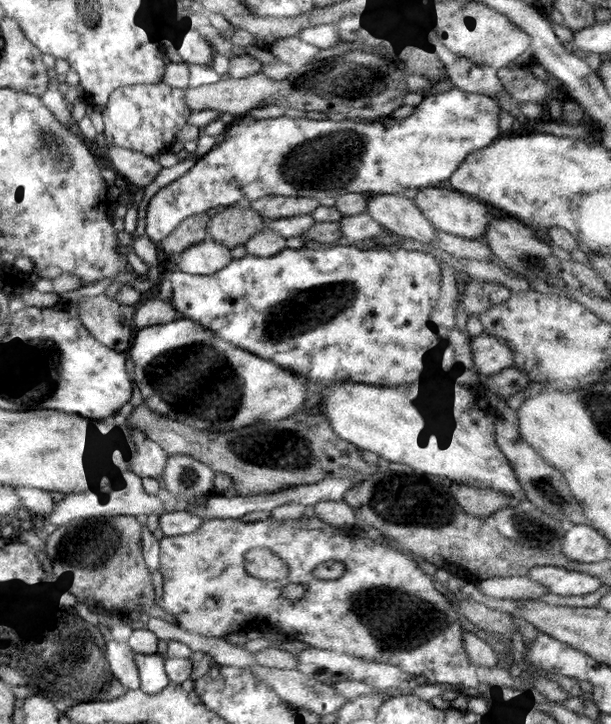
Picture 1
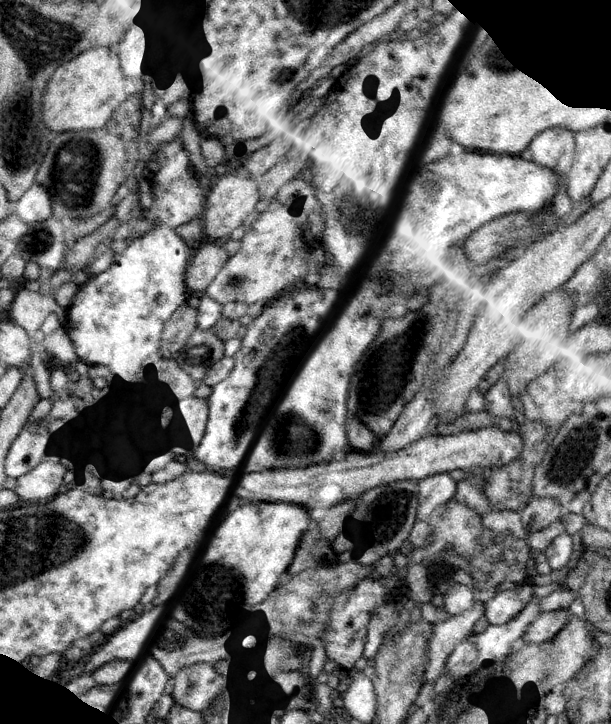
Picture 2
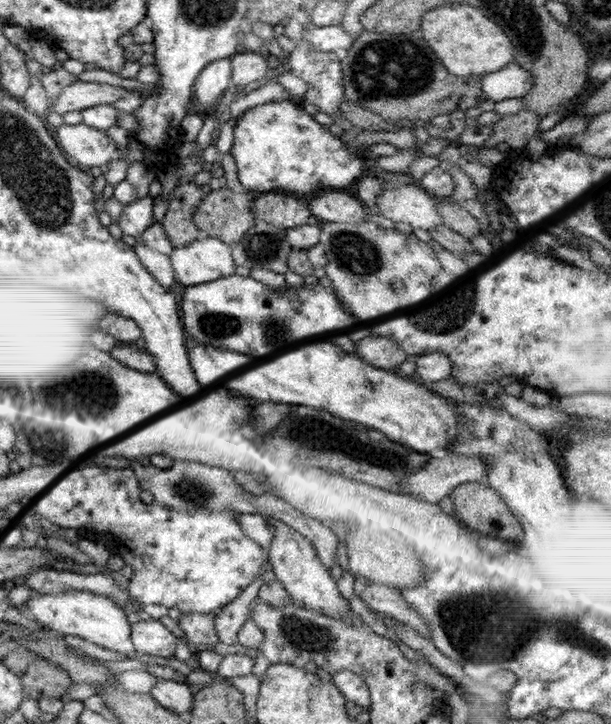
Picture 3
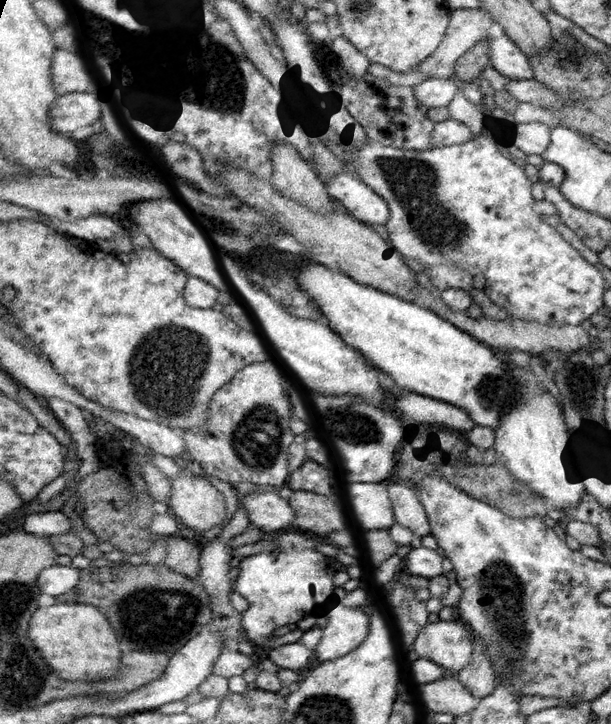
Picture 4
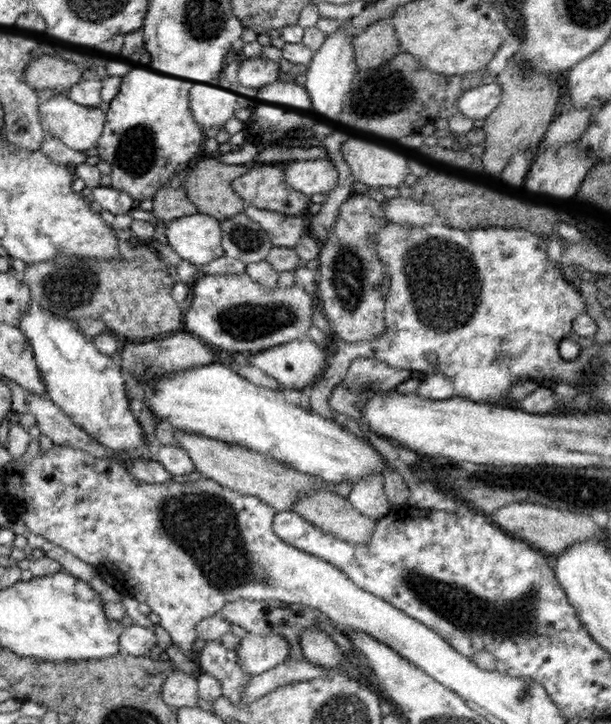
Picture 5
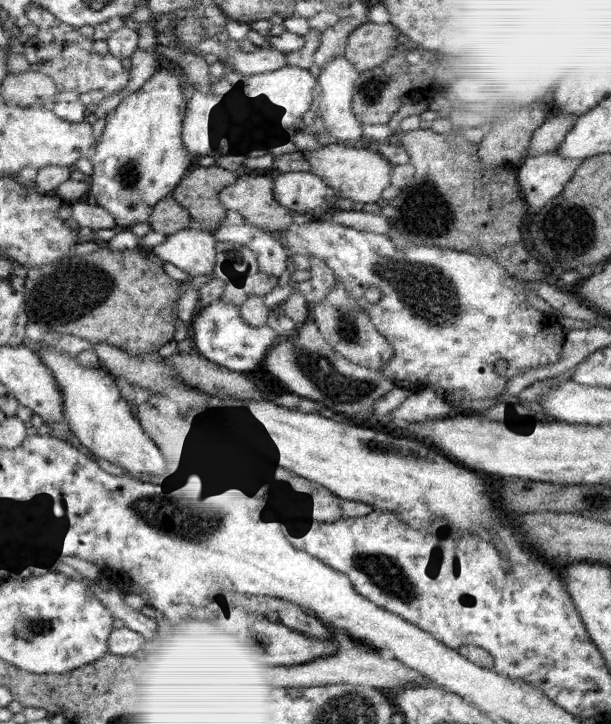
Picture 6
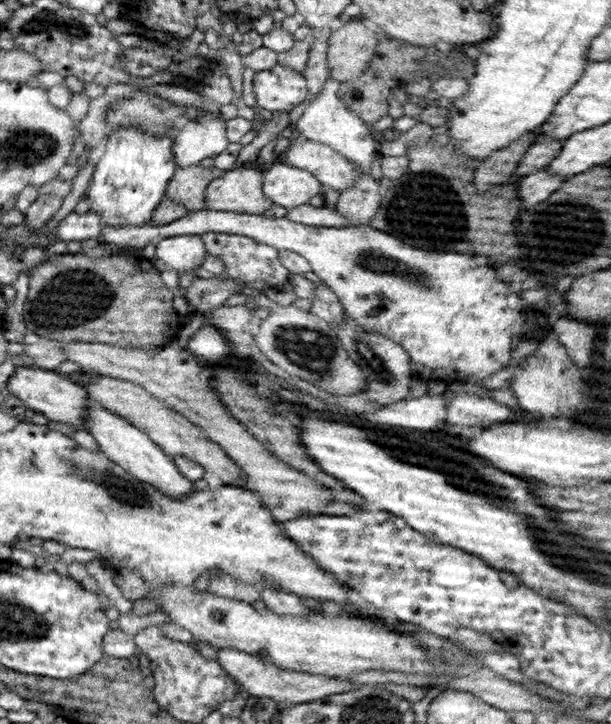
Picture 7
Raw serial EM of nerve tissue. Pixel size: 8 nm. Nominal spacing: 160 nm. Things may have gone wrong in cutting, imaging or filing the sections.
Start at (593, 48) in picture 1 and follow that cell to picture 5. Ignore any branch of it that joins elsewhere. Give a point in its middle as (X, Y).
(479, 103)

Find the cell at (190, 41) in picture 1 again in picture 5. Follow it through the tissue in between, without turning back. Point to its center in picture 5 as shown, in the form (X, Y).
(214, 97)

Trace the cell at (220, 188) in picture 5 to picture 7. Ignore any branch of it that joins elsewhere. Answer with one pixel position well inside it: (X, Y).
(188, 185)

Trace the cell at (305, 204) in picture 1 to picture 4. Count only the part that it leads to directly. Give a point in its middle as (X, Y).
(314, 513)

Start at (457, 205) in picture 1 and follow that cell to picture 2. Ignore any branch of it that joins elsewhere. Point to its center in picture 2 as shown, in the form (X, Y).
(231, 200)

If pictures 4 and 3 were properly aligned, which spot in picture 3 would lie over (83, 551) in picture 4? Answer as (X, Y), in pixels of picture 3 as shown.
(479, 123)

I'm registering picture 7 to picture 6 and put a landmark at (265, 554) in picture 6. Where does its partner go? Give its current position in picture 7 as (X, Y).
(264, 555)

